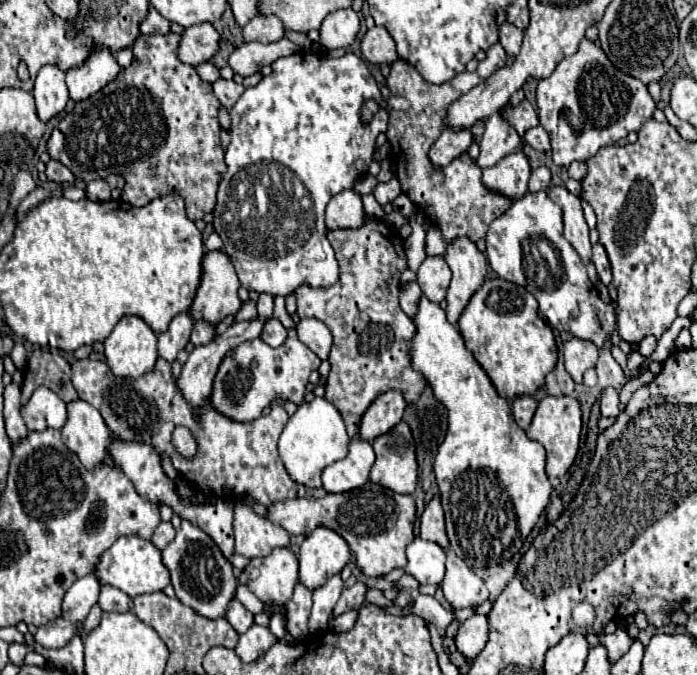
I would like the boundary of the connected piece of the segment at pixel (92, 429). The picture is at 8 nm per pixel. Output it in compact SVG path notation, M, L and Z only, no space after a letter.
M84 400L68 404L68 420L62 428L62 440L88 470L100 466L108 456L110 432L100 412Z

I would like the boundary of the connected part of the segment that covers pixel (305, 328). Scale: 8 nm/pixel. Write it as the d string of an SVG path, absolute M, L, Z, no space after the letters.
M302 318L296 324L296 332L302 344L306 344L320 360L328 360L332 348L332 334L328 326L316 318Z

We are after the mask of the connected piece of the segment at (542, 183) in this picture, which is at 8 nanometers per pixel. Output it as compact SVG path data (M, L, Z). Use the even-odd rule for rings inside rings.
M544 166L534 168L532 176L530 176L530 182L528 182L528 190L538 192L538 190L546 190L548 186L550 186L550 170L544 168Z

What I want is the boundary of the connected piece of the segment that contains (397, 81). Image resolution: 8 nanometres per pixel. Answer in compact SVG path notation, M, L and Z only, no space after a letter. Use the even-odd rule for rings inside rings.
M494 44L486 50L486 58L482 62L478 62L478 68L476 72L462 72L458 74L456 78L452 78L450 82L446 84L430 84L426 82L418 70L414 66L410 66L408 62L404 60L396 60L390 64L390 76L386 80L388 88L390 88L390 98L388 98L388 106L392 110L390 114L390 124L388 124L388 132L386 132L386 138L392 146L392 164L396 166L396 178L400 180L400 188L402 188L402 194L406 194L422 212L426 212L426 216L432 220L434 226L438 226L444 234L444 240L454 240L454 238L460 238L460 236L466 236L470 240L480 240L486 236L486 230L490 226L490 222L494 218L498 218L500 214L504 214L510 206L512 206L512 198L506 198L504 194L498 194L498 192L492 192L488 190L484 184L482 184L482 170L478 168L478 164L468 156L468 154L460 154L458 158L454 158L448 166L440 168L440 166L434 166L428 158L428 152L430 152L430 146L436 142L438 134L442 134L442 130L446 128L446 110L452 102L456 102L462 94L468 94L474 86L482 84L490 74L494 74L498 68L502 68L506 64L506 52L502 50L500 44Z

